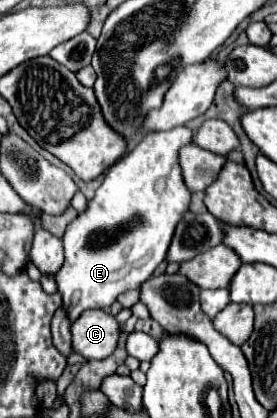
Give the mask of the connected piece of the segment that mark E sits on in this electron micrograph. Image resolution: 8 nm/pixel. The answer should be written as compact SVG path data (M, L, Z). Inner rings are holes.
M177 126L169 132L149 134L137 144L125 158L111 166L105 174L103 184L97 188L95 198L89 202L87 210L79 214L63 236L65 244L65 264L55 274L57 292L61 294L61 308L65 308L69 322L73 324L85 310L109 308L117 302L117 296L127 290L137 290L141 282L149 280L153 270L165 260L167 248L171 244L173 232L185 210L189 210L191 192L187 190L181 168L177 160L177 150L191 144L193 130Z

